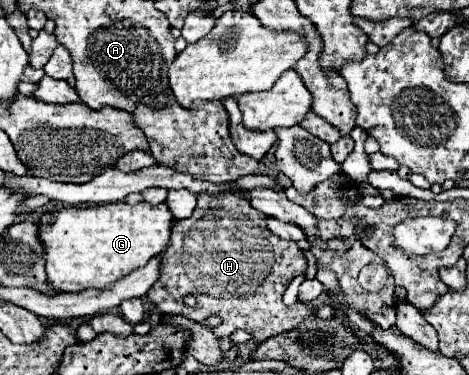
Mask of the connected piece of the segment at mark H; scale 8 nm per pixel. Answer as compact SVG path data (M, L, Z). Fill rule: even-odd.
M198 194L198 206L190 218L174 220L172 226L172 240L168 250L162 254L160 264L160 278L156 284L148 290L146 300L158 308L164 316L166 314L182 314L190 320L204 322L210 314L220 318L220 324L210 328L214 330L214 336L228 338L234 330L246 330L254 342L264 342L270 336L276 336L280 332L296 328L300 322L308 320L316 314L316 310L296 300L292 306L286 306L282 302L282 294L292 282L292 278L306 274L306 260L300 254L300 246L290 240L282 240L276 234L272 234L266 226L268 216L254 210L250 206L250 200L244 198L244 194ZM186 296L196 296L196 306L188 308L184 304Z

